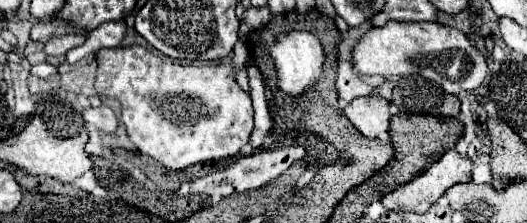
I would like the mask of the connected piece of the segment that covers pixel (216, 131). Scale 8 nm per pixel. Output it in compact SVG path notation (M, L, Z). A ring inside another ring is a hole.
M142 45L100 49L96 53L98 75L96 75L96 93L100 97L118 99L122 105L122 123L130 141L142 155L148 155L162 163L168 169L184 169L196 163L214 161L222 157L238 155L240 147L248 143L248 137L254 129L254 113L250 95L244 93L236 83L236 71L242 65L218 63L218 65L176 65L166 63Z

